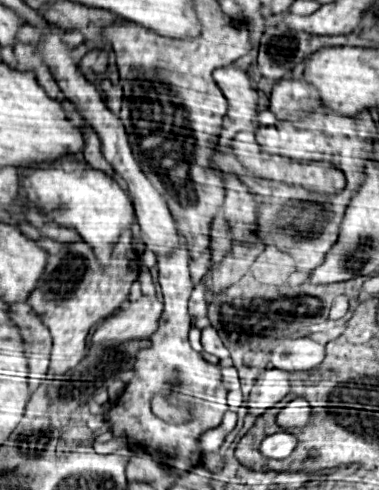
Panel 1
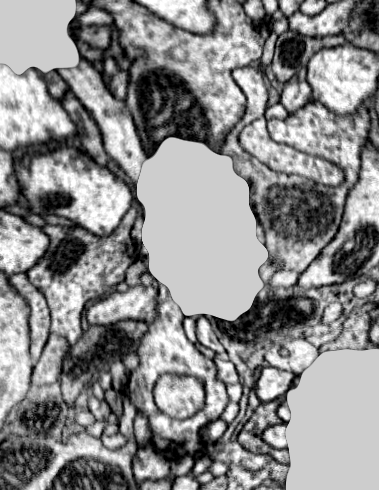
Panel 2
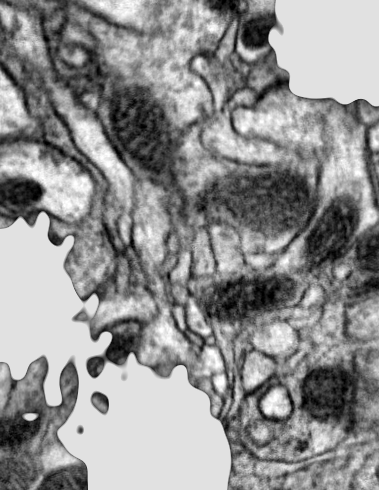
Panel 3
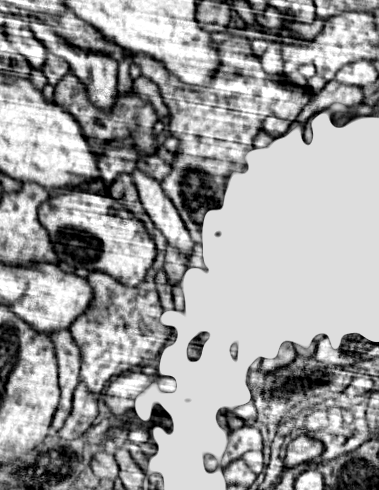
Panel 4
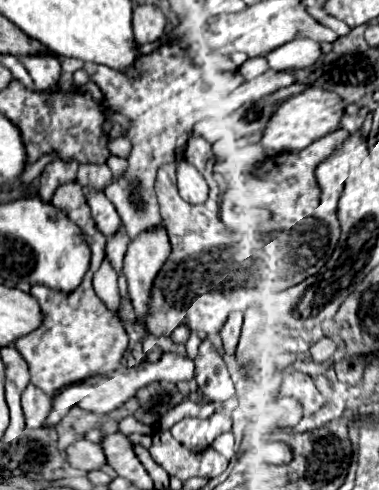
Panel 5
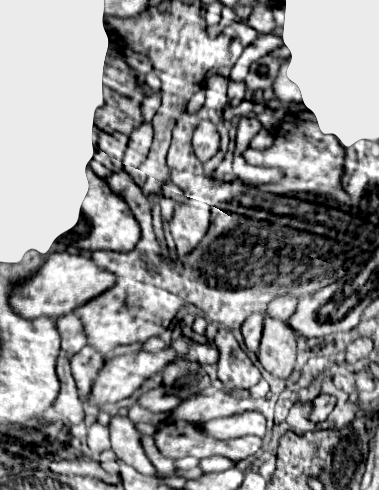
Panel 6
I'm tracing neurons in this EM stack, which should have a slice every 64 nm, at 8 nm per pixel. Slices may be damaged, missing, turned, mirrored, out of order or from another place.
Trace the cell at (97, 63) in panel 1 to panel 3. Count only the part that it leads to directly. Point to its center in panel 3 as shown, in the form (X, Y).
(75, 57)

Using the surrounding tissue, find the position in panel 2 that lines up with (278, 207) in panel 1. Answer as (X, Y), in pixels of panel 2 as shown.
(283, 193)

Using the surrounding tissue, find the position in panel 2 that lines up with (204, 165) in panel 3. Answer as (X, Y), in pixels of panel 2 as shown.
(241, 168)

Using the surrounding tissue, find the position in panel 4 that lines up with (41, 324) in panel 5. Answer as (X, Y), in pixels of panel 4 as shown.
(101, 310)

